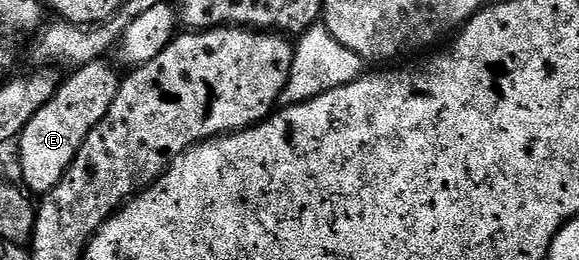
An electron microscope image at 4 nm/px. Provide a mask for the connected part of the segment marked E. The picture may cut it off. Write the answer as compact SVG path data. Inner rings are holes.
M101 58L79 65L73 71L76 73L61 83L54 98L50 98L50 102L46 102L46 106L42 106L42 110L38 110L38 114L34 114L34 118L30 118L30 122L26 122L21 130L18 137L20 176L24 179L23 187L29 193L43 194L54 190L54 186L62 182L66 170L74 162L90 130L94 130L94 126L106 118L106 110L110 110L110 102L114 102L121 81L108 62Z

